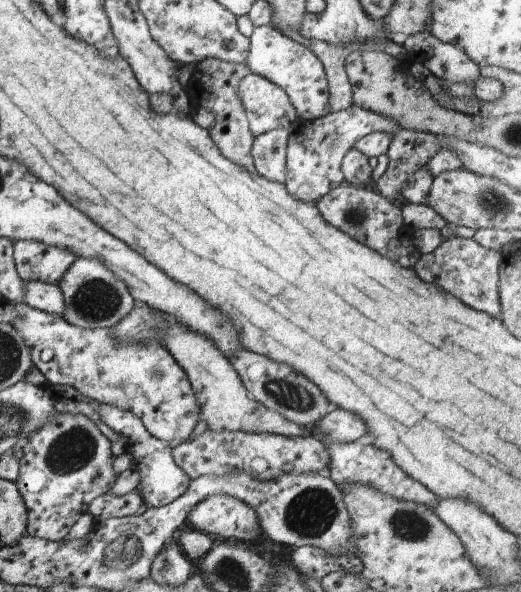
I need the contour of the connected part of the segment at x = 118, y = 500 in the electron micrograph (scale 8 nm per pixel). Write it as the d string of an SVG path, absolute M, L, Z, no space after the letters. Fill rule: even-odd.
M134 489L122 496L118 496L110 491L91 502L88 513L99 522L108 520L110 517L136 515L142 506L148 508L138 489Z

